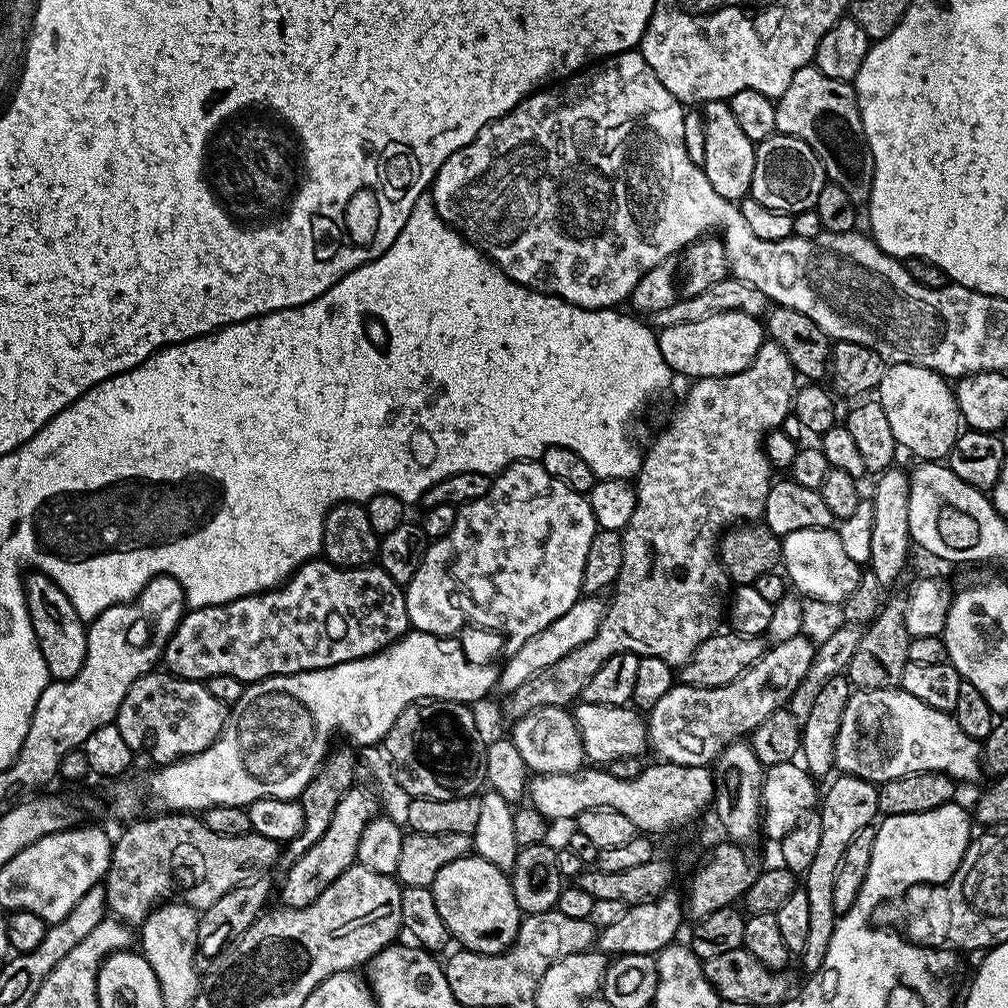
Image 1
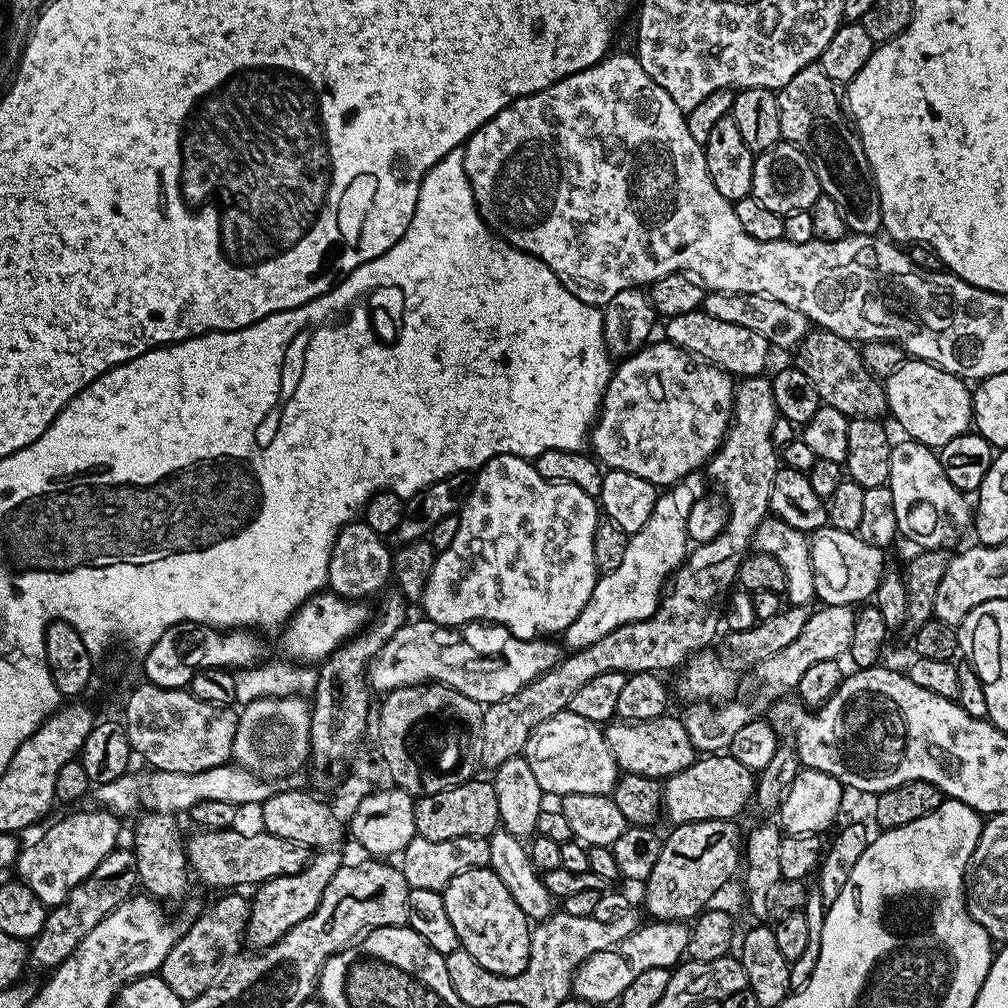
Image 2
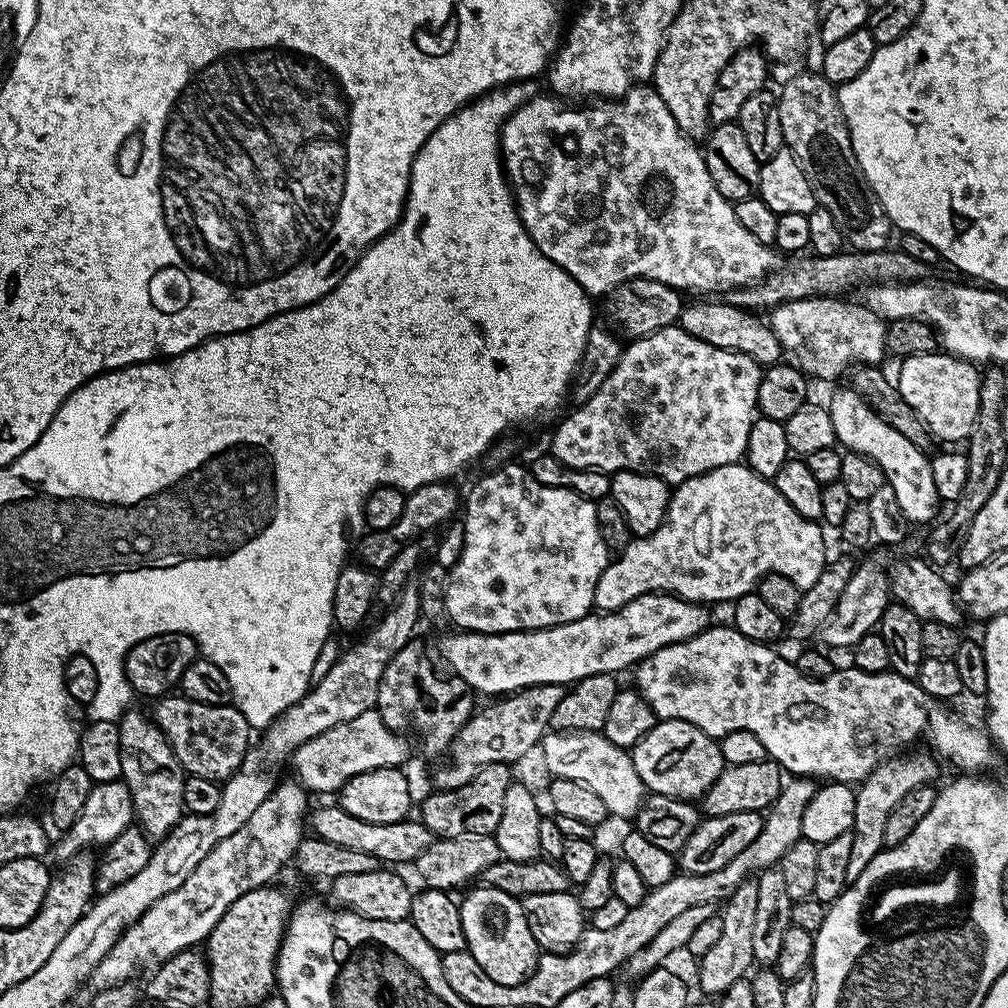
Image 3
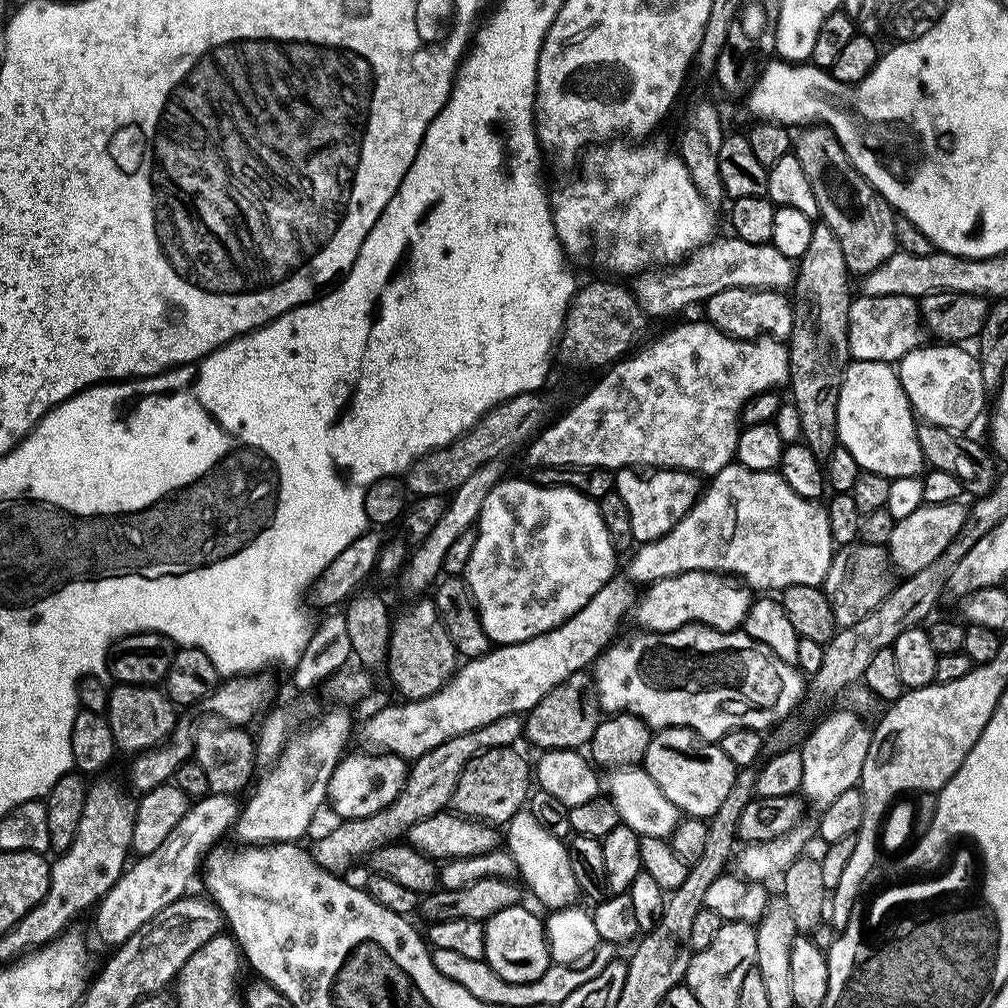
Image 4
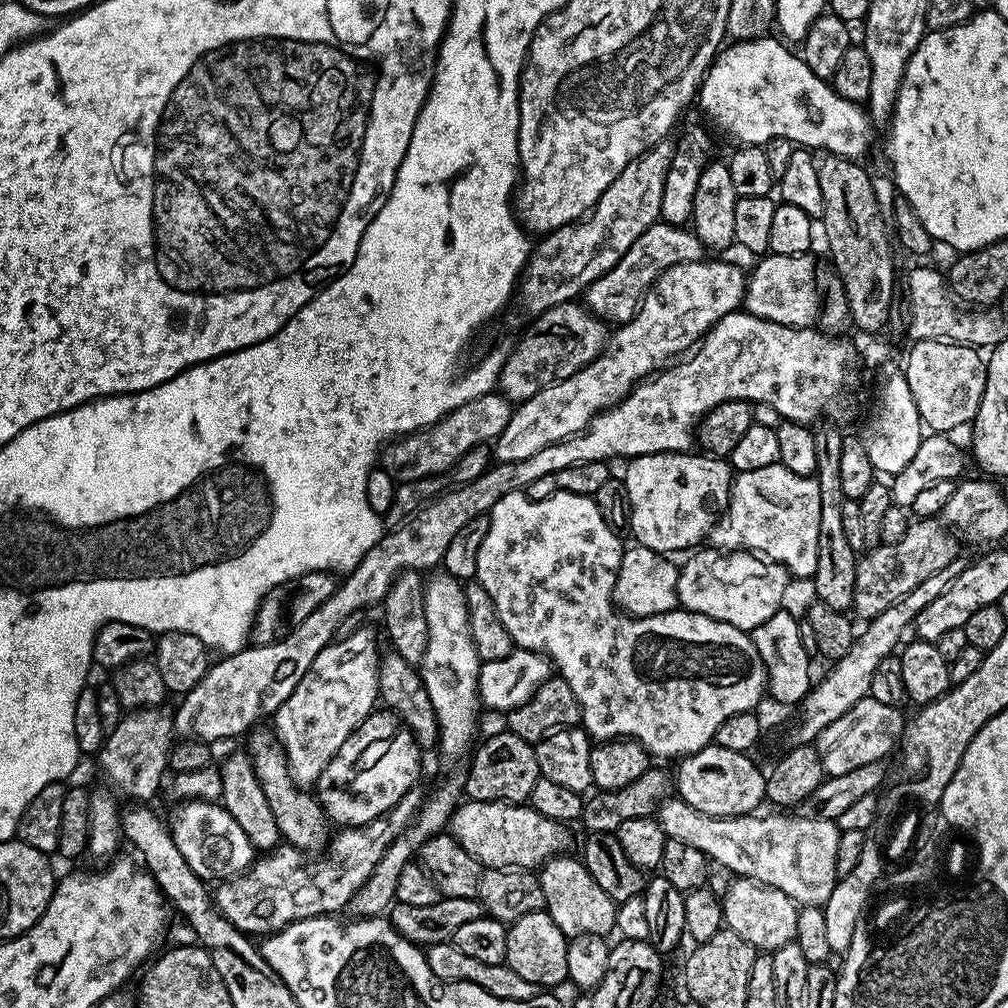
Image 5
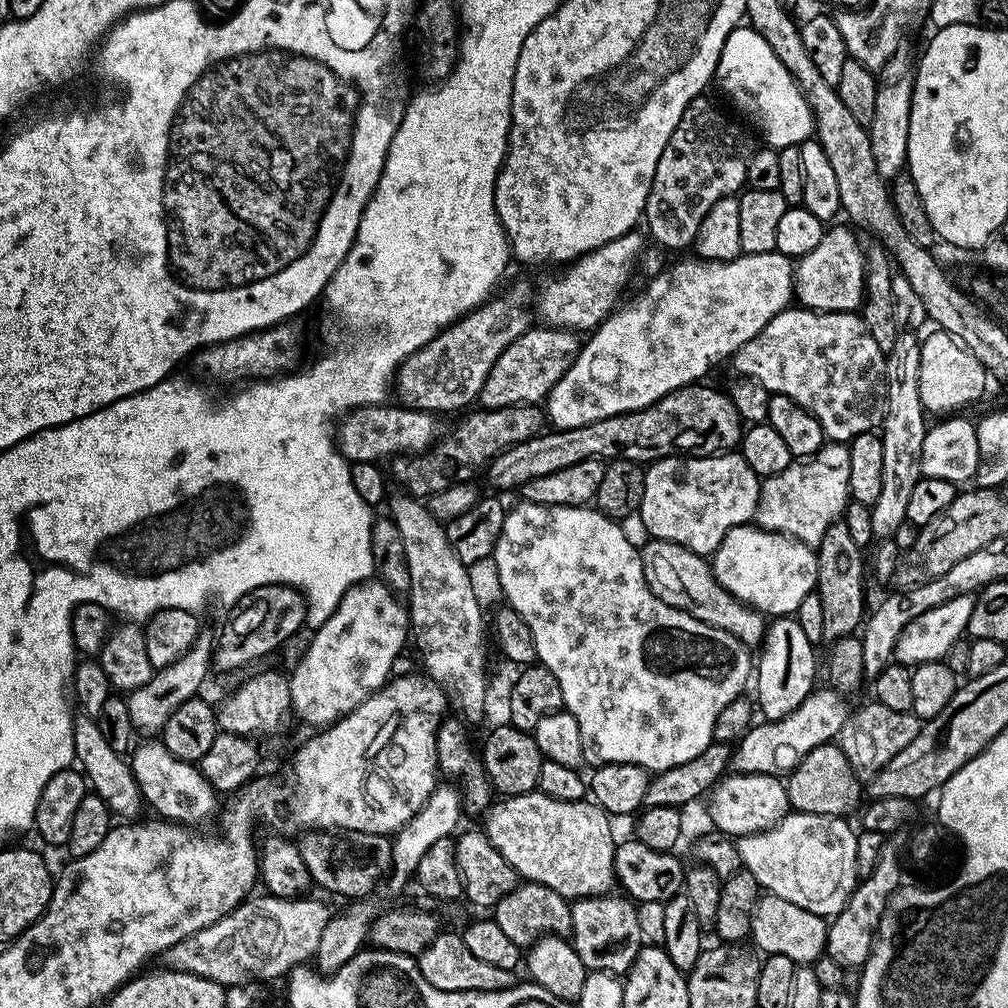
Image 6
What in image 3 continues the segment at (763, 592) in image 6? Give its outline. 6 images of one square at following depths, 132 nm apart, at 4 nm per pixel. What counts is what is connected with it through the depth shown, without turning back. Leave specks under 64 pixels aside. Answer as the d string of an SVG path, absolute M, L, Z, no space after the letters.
M648 592L644 596L634 598L634 602L626 602L613 612L600 612L578 616L567 620L565 624L555 624L549 628L535 628L529 632L465 632L453 631L453 636L444 636L440 640L440 656L449 664L451 671L462 682L466 682L473 693L480 692L484 698L499 698L505 694L519 692L522 688L539 684L562 684L571 686L582 678L590 678L594 674L620 674L623 668L631 669L645 660L650 654L662 650L671 644L689 640L709 627L709 609L703 603L681 600L666 592Z

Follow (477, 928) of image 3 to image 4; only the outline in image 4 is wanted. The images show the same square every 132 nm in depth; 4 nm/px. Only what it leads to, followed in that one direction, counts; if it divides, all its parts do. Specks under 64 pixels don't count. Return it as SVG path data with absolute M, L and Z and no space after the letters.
M523 903L510 906L506 910L498 910L484 926L484 958L498 978L506 978L506 982L534 982L546 974L550 967L548 940L544 936L544 922Z

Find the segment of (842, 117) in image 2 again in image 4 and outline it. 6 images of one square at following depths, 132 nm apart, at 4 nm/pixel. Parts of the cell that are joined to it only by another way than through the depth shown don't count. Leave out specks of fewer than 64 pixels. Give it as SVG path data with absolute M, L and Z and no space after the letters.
M826 125L804 126L799 129L799 132L794 140L794 155L798 158L798 162L802 162L802 170L806 170L806 178L810 178L814 198L818 198L819 219L826 226L830 226L834 234L838 234L838 242L842 242L842 254L846 254L849 273L856 275L857 272L857 277L862 278L870 270L882 266L882 262L886 262L886 258L890 258L898 250L894 209L879 196L874 186L870 186L870 182L866 182L866 178L862 178L862 174L858 174L846 150L842 150L838 138Z

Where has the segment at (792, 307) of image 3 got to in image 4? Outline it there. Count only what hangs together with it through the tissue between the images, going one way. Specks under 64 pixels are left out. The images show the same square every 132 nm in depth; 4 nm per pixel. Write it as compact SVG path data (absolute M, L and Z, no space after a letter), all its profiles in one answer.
M857 295L848 307L848 354L852 360L895 365L910 350L921 347L922 325L917 297Z

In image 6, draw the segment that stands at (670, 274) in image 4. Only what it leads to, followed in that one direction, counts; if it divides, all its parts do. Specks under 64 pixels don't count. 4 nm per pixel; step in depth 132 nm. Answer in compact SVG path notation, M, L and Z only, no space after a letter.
M636 230L628 232L622 238L614 238L614 242L606 242L606 246L571 261L561 276L554 277L541 290L536 304L534 300L534 308L536 306L544 319L541 321L553 328L567 328L577 334L588 334L599 328L621 303L620 295L632 276L632 267L644 252L645 237L638 233Z

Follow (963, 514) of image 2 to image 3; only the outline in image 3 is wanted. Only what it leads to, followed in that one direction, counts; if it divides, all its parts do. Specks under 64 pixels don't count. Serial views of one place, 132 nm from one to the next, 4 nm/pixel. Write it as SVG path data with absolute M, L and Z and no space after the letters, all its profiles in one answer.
M844 386L841 392L834 393L832 401L827 401L826 407L830 422L834 422L837 441L841 445L844 443L843 447L847 451L870 457L884 471L885 481L894 490L894 498L898 498L898 506L909 525L927 525L937 515L935 512L936 504L938 505L929 453L914 446L910 438L898 434L898 430L888 425L851 387Z

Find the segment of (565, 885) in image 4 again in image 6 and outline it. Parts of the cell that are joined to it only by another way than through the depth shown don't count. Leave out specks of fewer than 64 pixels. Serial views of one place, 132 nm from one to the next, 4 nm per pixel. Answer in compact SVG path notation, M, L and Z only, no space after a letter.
M609 894L574 900L571 901L571 906L570 943L578 958L582 958L585 966L594 972L627 974L645 943L642 930L638 926L637 905L623 894Z

